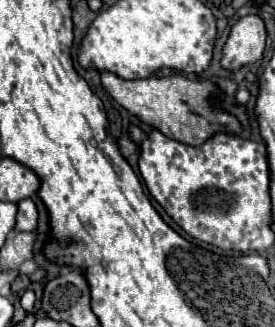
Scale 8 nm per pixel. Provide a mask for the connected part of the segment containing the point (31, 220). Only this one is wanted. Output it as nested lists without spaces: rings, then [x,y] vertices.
[[[24,198],[18,202],[18,216],[16,216],[16,230],[30,232],[38,226],[38,208],[32,198]]]

